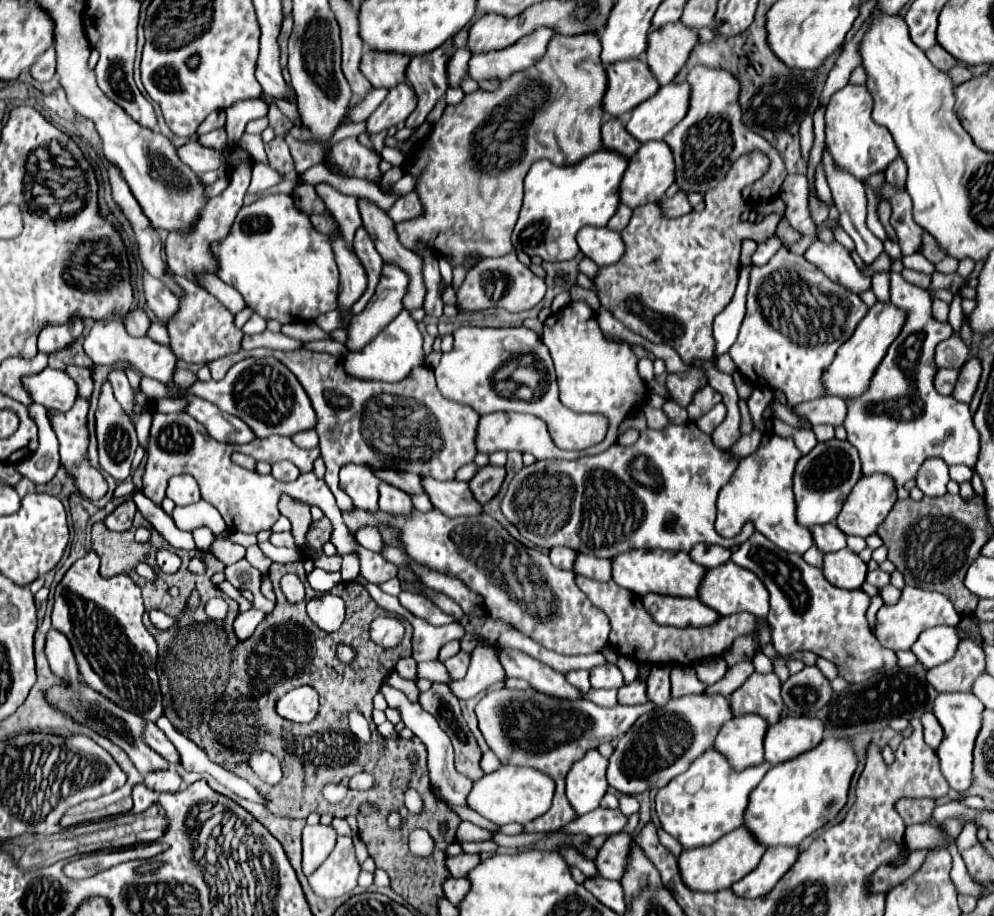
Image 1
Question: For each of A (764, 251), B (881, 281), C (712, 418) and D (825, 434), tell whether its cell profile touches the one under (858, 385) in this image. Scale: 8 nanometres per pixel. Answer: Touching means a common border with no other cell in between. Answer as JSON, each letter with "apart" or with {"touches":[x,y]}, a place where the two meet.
{"A":"apart","B":{"touches":[884,303]},"C":"apart","D":"apart"}

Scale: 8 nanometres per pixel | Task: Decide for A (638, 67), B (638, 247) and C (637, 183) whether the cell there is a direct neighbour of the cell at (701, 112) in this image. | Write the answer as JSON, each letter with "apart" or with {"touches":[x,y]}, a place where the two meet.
{"A":"apart","B":{"touches":[748,184]},"C":{"touches":[673,158]}}

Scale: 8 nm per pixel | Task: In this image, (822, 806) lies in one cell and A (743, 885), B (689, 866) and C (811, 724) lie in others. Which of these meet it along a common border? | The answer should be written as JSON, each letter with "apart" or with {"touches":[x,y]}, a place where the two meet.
{"A":{"touches":[782,845]},"B":{"touches":[753,837]},"C":{"touches":[799,755]}}

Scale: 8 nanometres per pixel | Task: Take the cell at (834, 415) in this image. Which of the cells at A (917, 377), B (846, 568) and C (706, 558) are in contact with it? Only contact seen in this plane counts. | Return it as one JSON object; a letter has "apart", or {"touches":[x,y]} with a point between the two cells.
{"A":{"touches":[846,412]},"B":"apart","C":"apart"}

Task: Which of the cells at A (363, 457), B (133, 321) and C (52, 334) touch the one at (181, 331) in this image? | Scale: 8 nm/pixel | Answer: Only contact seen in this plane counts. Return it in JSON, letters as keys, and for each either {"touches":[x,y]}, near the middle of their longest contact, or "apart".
{"A":{"touches":[224,356]},"B":"apart","C":"apart"}

